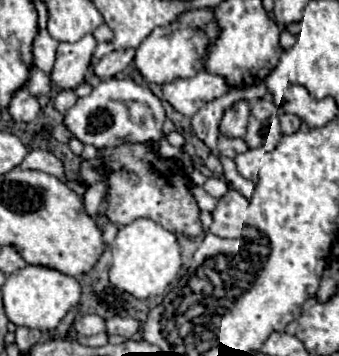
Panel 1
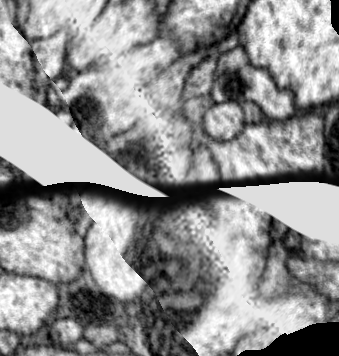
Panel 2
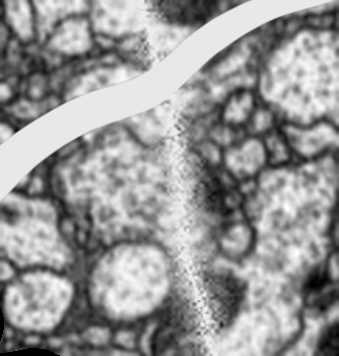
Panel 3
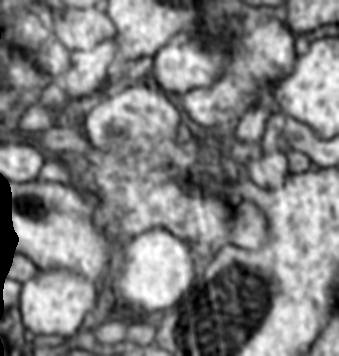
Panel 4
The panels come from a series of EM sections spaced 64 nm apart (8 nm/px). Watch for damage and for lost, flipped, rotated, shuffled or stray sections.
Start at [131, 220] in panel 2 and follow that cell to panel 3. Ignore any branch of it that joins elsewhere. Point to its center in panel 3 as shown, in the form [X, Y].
[128, 282]

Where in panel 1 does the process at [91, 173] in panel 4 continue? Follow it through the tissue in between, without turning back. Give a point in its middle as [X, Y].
[140, 184]

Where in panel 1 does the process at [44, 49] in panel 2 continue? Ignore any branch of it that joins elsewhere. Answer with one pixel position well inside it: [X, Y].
[71, 62]

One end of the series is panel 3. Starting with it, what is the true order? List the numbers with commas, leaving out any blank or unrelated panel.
3, 4, 1, 2

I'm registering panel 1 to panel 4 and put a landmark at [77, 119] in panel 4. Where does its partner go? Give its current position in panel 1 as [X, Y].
[62, 110]

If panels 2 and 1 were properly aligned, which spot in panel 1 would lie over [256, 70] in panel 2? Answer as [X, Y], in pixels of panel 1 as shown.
[294, 86]

